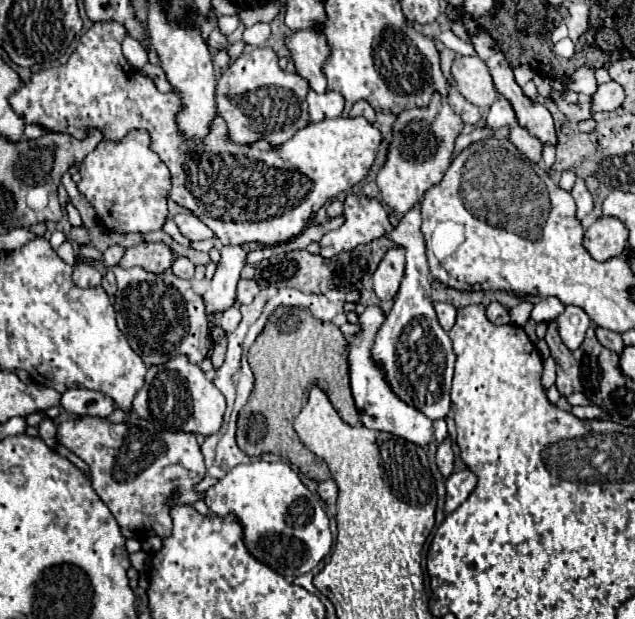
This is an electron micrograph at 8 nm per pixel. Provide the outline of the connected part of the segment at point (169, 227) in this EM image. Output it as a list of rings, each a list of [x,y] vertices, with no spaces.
[[[167,219],[165,224],[162,227],[162,230],[170,235],[172,239],[174,239],[177,243],[180,245],[183,245],[185,247],[189,247],[190,241],[182,236],[180,231],[178,230],[178,227],[176,226],[175,222],[171,219]]]

